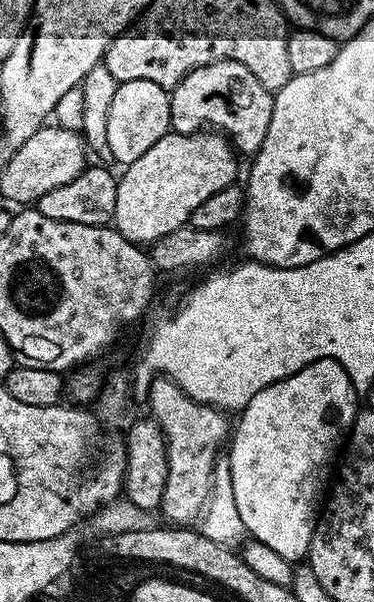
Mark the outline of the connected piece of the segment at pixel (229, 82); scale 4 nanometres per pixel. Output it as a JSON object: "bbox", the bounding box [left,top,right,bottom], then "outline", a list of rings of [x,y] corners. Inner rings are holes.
{"bbox":[170,60,273,154],"outline":[[[219,60],[213,64],[196,68],[190,74],[186,74],[186,78],[182,78],[182,82],[178,82],[176,88],[171,89],[170,95],[172,105],[171,131],[199,132],[205,126],[220,126],[216,124],[222,123],[224,116],[232,116],[235,112],[242,111],[244,104],[248,104],[248,108],[252,112],[256,112],[260,108],[260,125],[257,132],[240,132],[234,136],[239,151],[241,153],[248,152],[247,154],[256,153],[264,141],[263,132],[270,130],[273,93],[264,88],[262,82],[258,82],[258,78],[254,78],[254,74],[250,74],[250,70],[246,66],[233,60]],[[240,84],[248,91],[242,93],[241,96],[236,93]]]}

